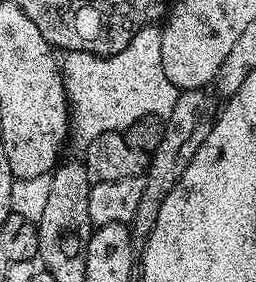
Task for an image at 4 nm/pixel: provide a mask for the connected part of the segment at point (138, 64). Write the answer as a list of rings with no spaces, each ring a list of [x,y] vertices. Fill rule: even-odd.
[[[152,25],[139,30],[121,53],[97,56],[84,51],[66,52],[61,59],[63,84],[69,104],[71,142],[86,149],[107,131],[122,131],[143,116],[159,118],[173,111],[179,89],[165,76],[161,64],[162,32]]]

